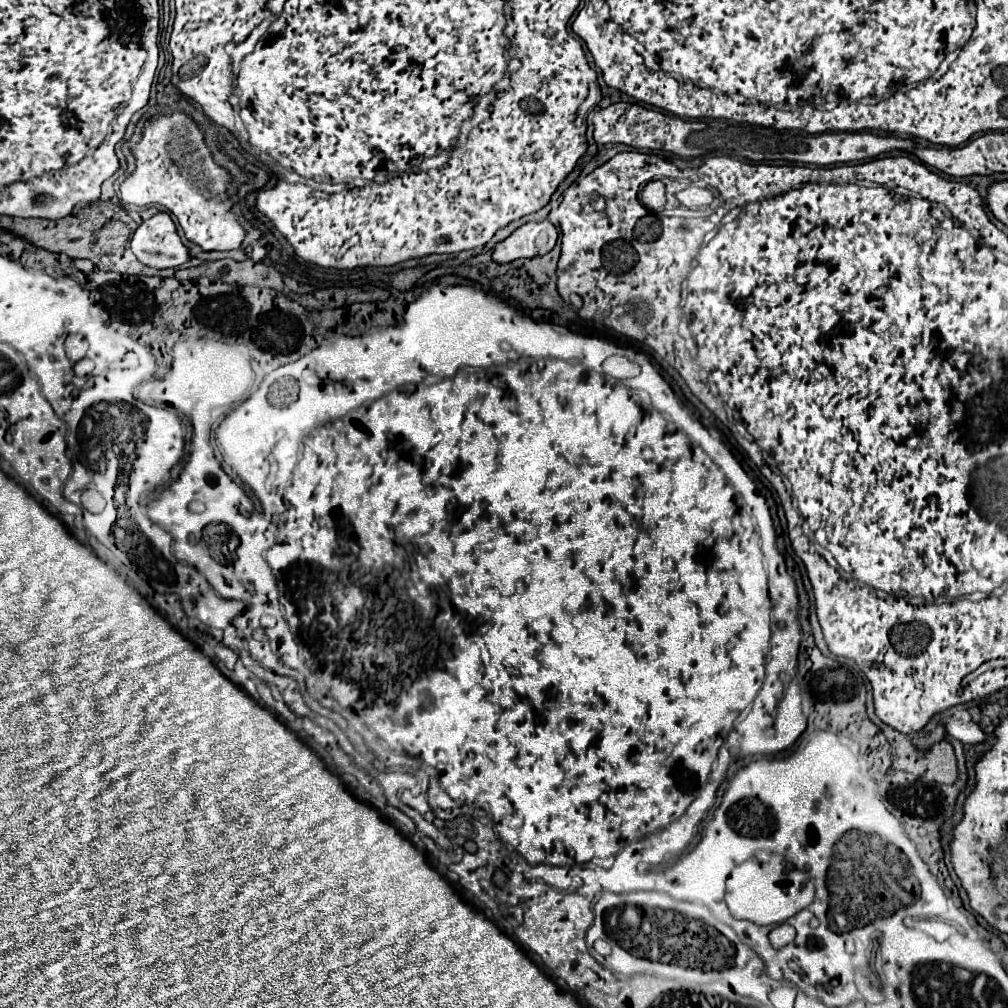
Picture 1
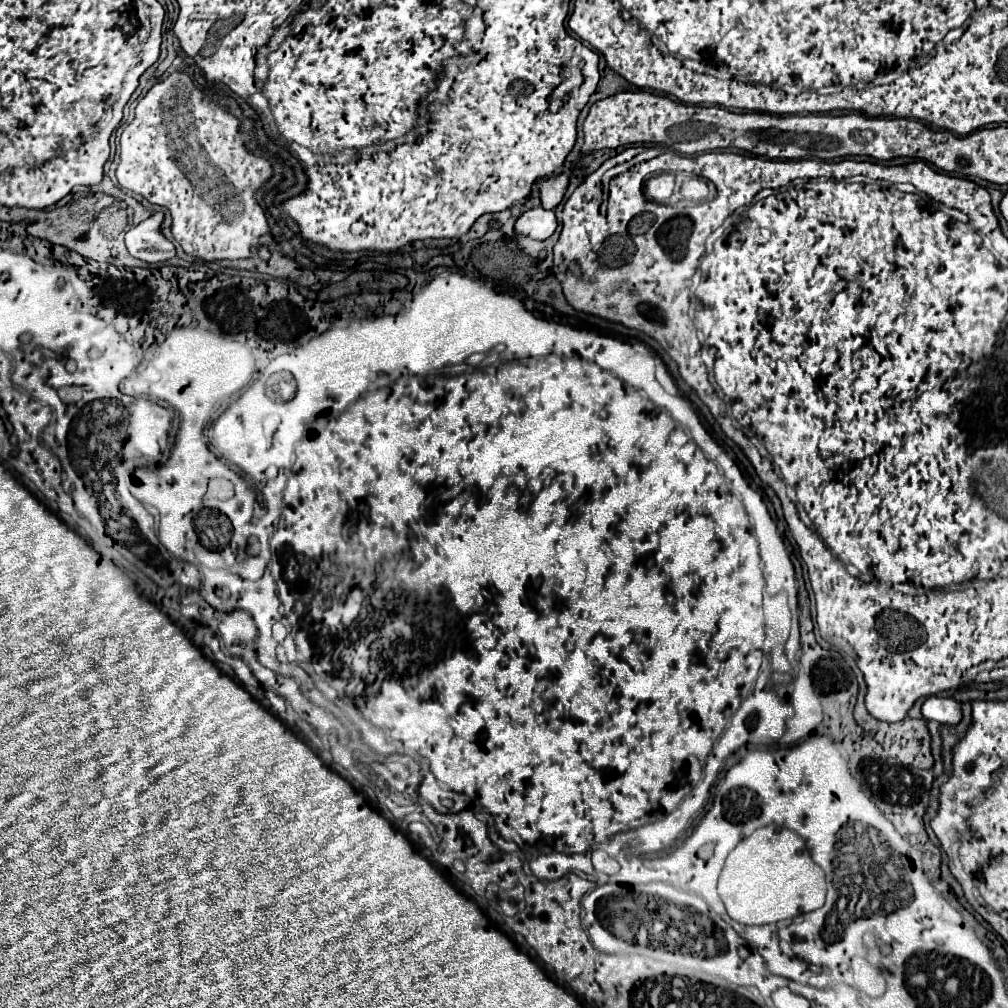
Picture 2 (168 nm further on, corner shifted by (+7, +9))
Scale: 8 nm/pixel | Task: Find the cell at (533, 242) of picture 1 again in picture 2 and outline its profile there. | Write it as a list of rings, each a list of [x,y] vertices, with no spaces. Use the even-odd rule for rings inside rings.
[[[532,208],[526,210],[514,224],[514,232],[520,236],[528,236],[532,240],[546,240],[554,234],[558,222],[552,210]]]

